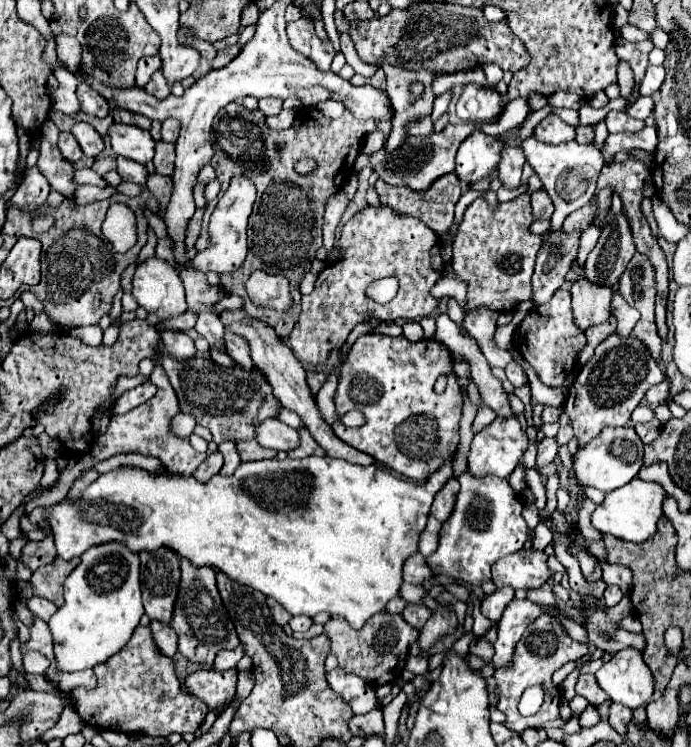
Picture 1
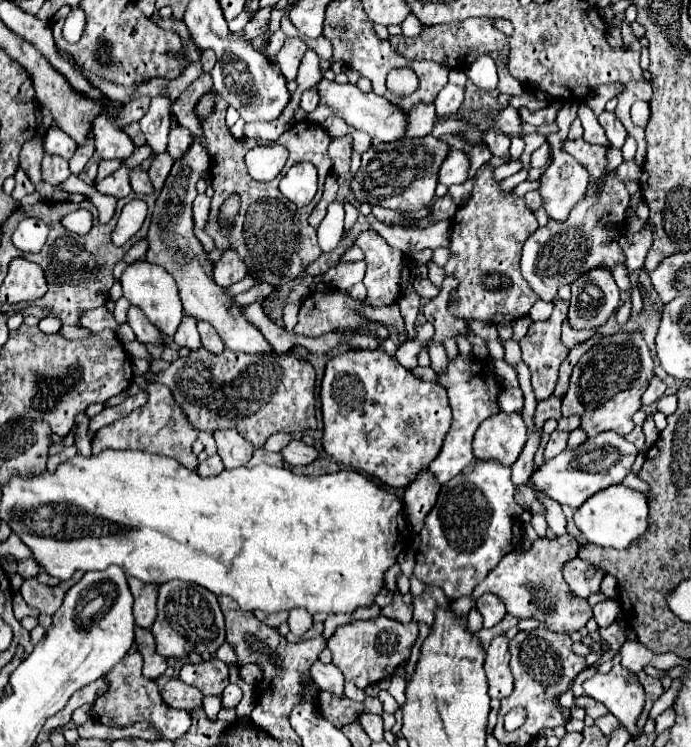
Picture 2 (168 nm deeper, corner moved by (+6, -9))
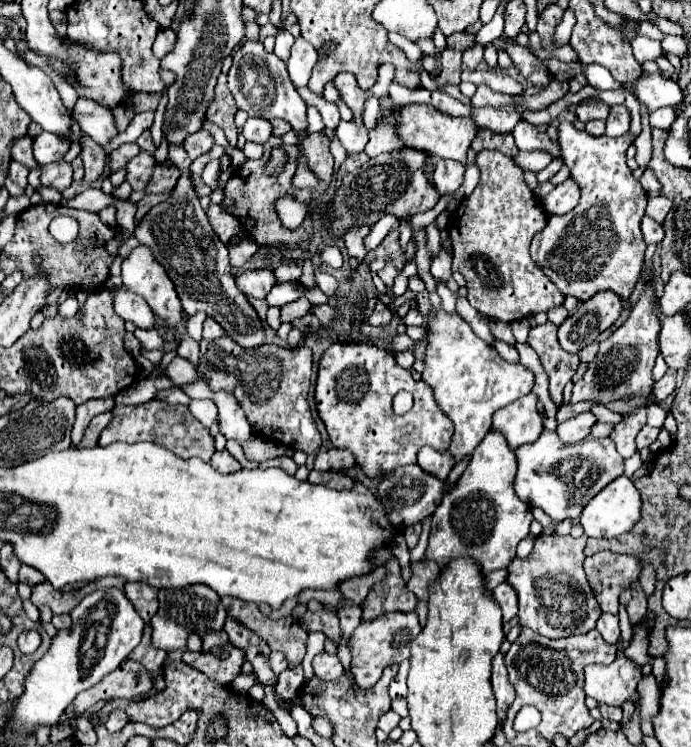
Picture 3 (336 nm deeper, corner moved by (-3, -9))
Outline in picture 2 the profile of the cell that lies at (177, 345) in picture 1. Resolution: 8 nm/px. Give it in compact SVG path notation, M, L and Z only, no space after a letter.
M131 306L127 310L127 324L131 326L131 330L135 332L137 340L149 346L157 346L161 344L161 332L145 318L145 314L141 314L141 310L137 310L137 306Z

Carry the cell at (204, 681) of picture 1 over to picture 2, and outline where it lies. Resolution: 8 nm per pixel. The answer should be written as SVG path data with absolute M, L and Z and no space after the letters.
M217 658L199 664L187 662L181 666L179 678L185 684L197 686L205 696L221 696L221 692L229 684L229 668Z

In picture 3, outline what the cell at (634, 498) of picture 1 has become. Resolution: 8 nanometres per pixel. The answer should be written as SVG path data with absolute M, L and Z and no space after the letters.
M620 476L614 482L610 482L610 486L606 486L602 492L598 492L588 506L582 510L580 516L580 524L584 528L586 536L592 538L618 538L626 532L630 532L642 518L642 498L640 492L636 490L636 486L632 484L632 480L628 476Z

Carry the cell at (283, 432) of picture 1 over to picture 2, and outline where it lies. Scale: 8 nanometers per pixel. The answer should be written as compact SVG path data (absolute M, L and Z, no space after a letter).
M295 440L295 442L289 442L283 450L281 450L285 462L289 466L307 466L309 462L317 460L319 458L319 450L315 446L307 446L305 442L301 440Z

